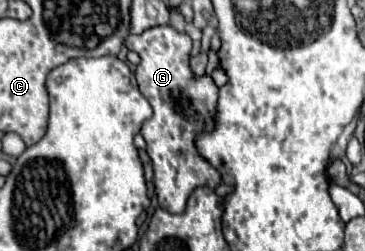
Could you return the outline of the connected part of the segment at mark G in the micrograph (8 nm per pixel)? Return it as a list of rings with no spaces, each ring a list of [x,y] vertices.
[[[154,26],[142,34],[130,34],[126,38],[126,46],[128,50],[138,52],[142,58],[142,62],[136,66],[136,80],[140,92],[154,110],[152,118],[142,124],[140,134],[148,144],[146,152],[154,166],[158,204],[172,214],[182,214],[186,208],[186,200],[194,188],[216,188],[222,182],[218,170],[214,170],[194,146],[196,134],[202,132],[206,126],[212,126],[218,86],[212,82],[210,76],[192,76],[188,64],[192,40],[186,34],[176,32],[172,26]]]

